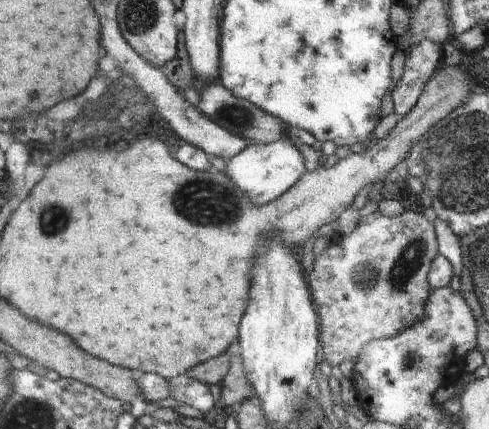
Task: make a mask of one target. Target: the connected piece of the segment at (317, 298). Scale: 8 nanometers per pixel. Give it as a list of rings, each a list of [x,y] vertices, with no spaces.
[[[411,210],[404,211],[398,216],[384,218],[380,212],[368,214],[360,217],[355,230],[348,235],[337,234],[331,241],[330,246],[326,248],[314,259],[314,268],[310,273],[310,290],[313,291],[313,300],[317,304],[318,314],[321,316],[321,342],[323,360],[326,360],[330,366],[339,366],[344,360],[353,360],[361,356],[361,350],[368,345],[374,338],[396,337],[397,334],[404,333],[406,329],[422,322],[425,318],[426,305],[428,304],[429,294],[432,287],[429,285],[429,270],[432,268],[434,257],[438,254],[436,250],[436,236],[434,236],[434,224],[424,217],[424,213],[417,213]]]

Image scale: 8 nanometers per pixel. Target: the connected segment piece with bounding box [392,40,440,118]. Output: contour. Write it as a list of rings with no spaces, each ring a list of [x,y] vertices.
[[[422,40],[420,44],[408,48],[404,72],[392,97],[395,113],[400,118],[405,117],[420,100],[422,88],[436,72],[438,62],[440,46],[436,42]]]

